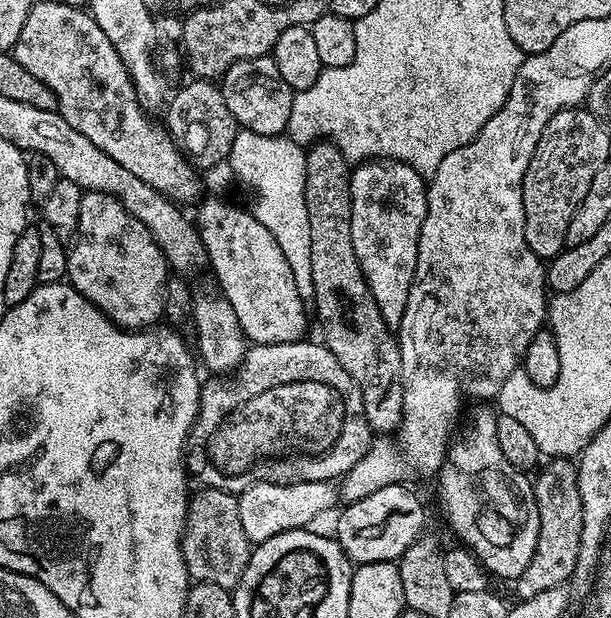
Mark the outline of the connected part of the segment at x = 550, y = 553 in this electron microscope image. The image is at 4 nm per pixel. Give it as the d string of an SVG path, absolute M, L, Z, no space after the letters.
M552 458L547 463L534 476L538 506L538 546L534 550L534 558L530 558L530 566L526 566L526 570L522 570L522 574L514 581L520 600L529 600L551 588L567 585L572 579L580 553L582 494L578 494L576 464L568 458Z

